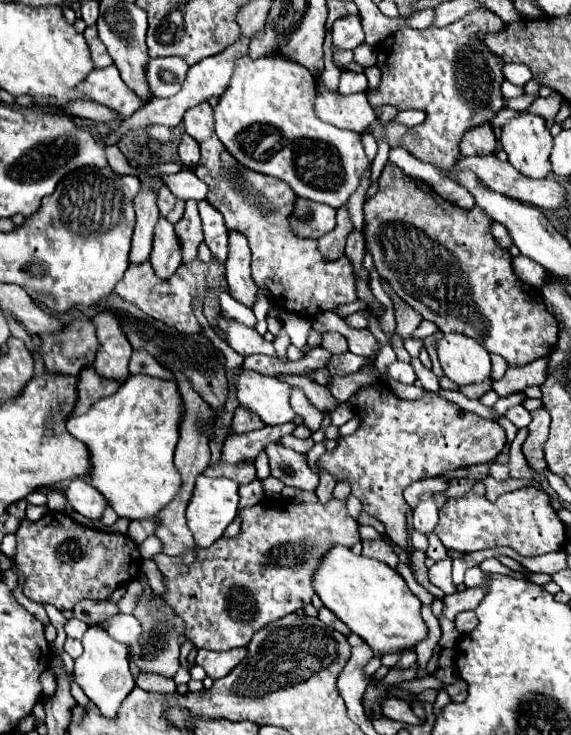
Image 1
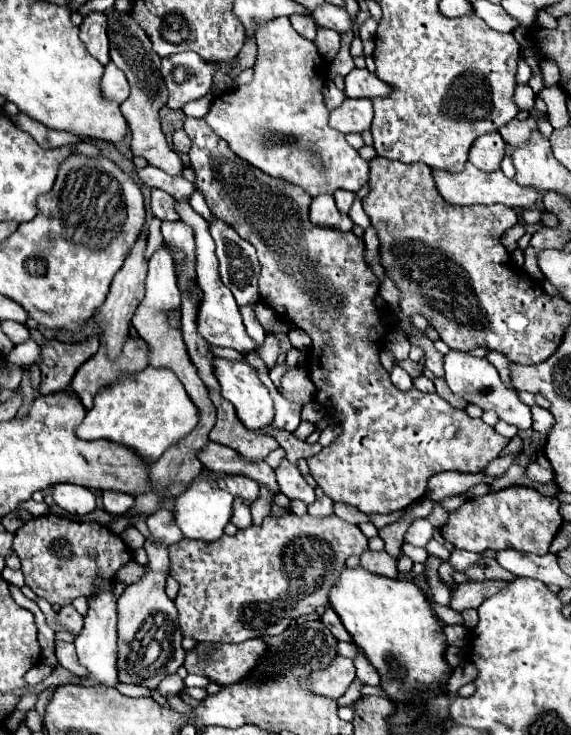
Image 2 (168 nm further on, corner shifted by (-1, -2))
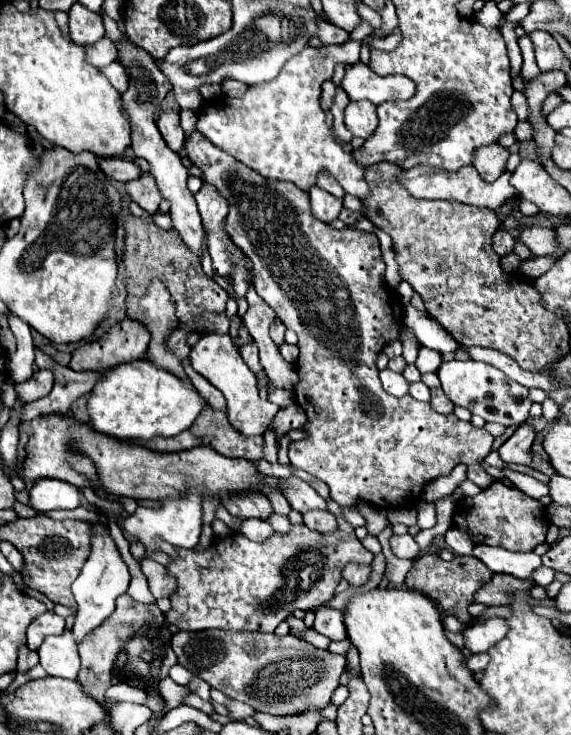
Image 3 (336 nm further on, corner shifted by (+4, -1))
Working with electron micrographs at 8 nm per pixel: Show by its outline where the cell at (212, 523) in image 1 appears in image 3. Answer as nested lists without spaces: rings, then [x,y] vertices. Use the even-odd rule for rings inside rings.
[[[185,494],[177,499],[166,499],[162,501],[161,508],[137,508],[135,514],[123,520],[123,530],[127,538],[135,538],[137,542],[143,544],[145,554],[155,554],[159,552],[159,546],[155,544],[157,538],[177,546],[177,548],[194,548],[202,532],[202,504],[203,500],[196,494]]]

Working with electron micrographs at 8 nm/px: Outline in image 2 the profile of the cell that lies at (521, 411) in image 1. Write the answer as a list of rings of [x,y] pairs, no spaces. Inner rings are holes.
[[[452,349],[450,353],[446,353],[444,357],[444,371],[446,371],[446,383],[448,387],[462,395],[464,399],[468,399],[468,403],[490,403],[490,407],[498,413],[498,417],[510,425],[516,425],[518,429],[530,429],[532,427],[532,415],[530,415],[530,407],[520,403],[518,393],[504,387],[504,383],[500,381],[500,375],[496,371],[496,367],[492,363],[488,363],[486,359],[474,357],[466,351],[456,351]]]

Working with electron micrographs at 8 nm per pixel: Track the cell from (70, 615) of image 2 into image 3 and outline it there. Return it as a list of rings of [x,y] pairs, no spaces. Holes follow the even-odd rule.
[[[47,610],[31,622],[27,628],[27,646],[29,650],[39,650],[41,642],[49,634],[61,634],[65,630],[65,618],[57,616],[53,610]]]

